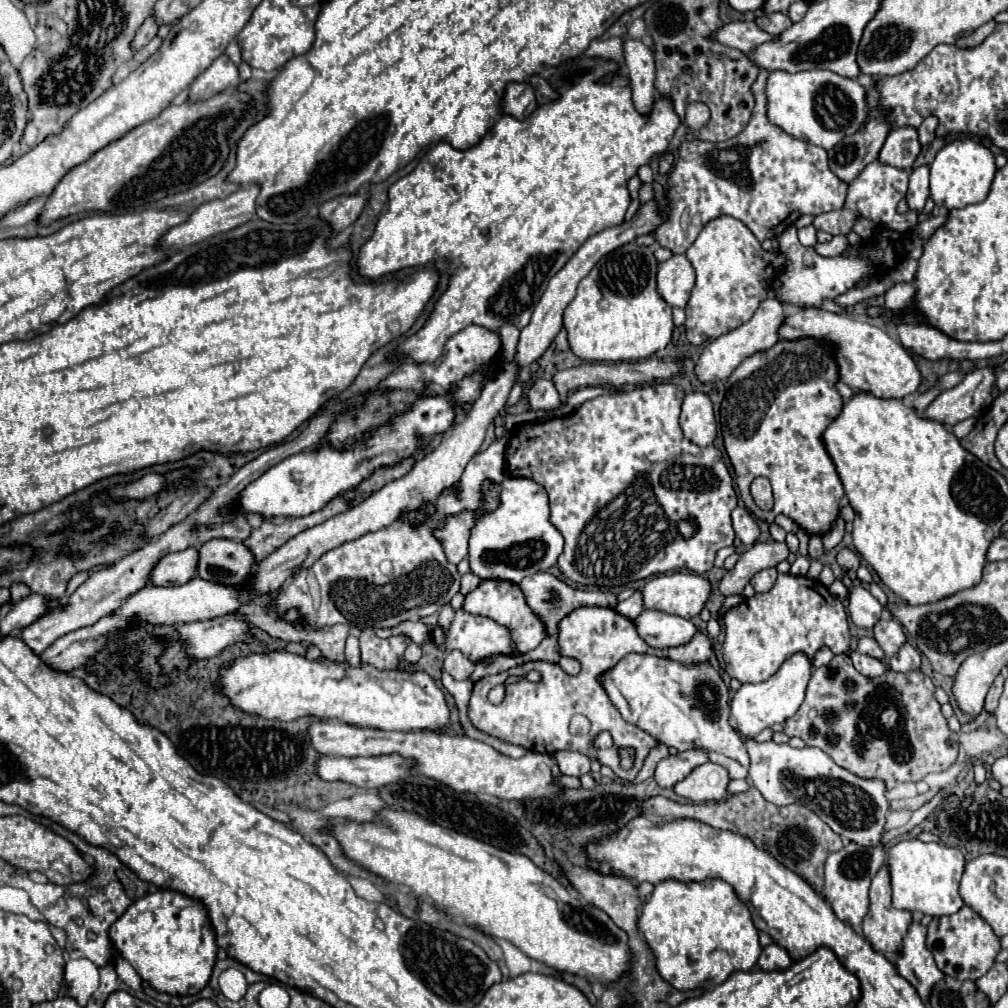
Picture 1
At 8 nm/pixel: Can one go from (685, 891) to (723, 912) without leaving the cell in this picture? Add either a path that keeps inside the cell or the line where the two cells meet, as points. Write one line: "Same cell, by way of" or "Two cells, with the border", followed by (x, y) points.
Same cell, by way of (705, 907)

